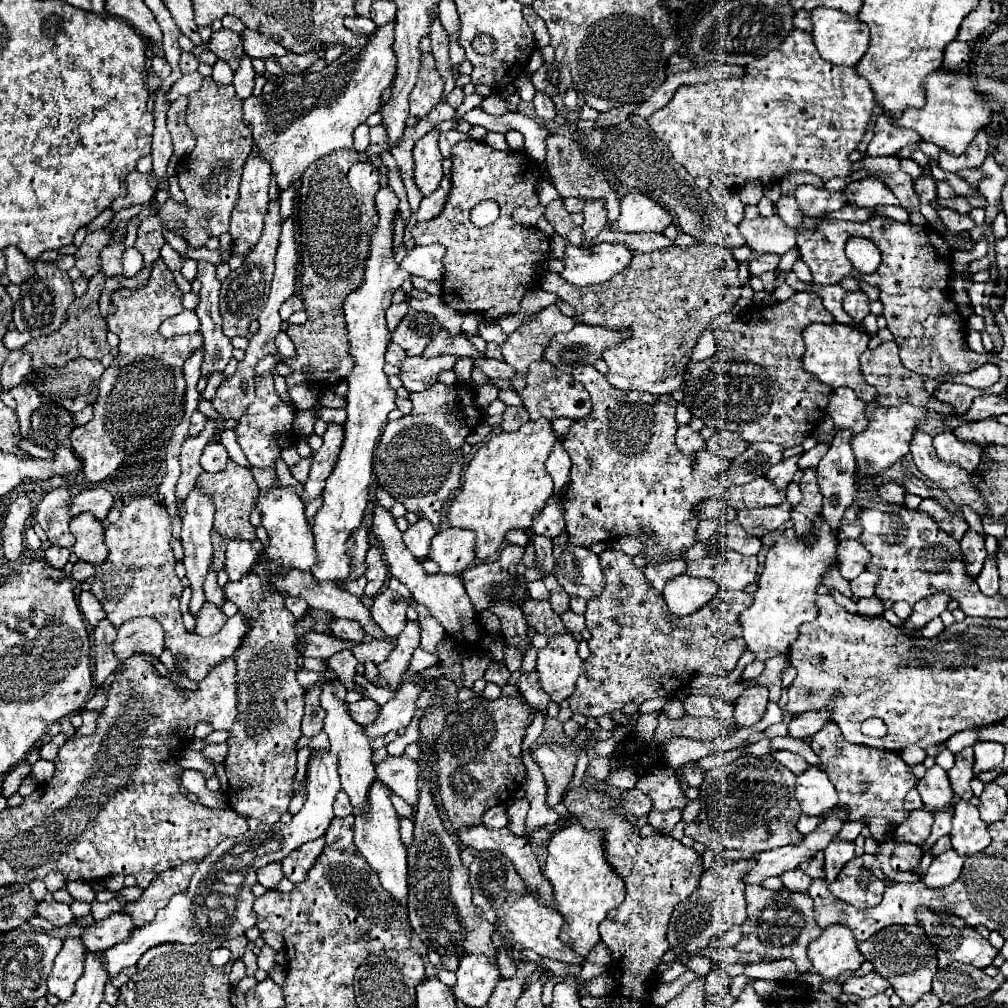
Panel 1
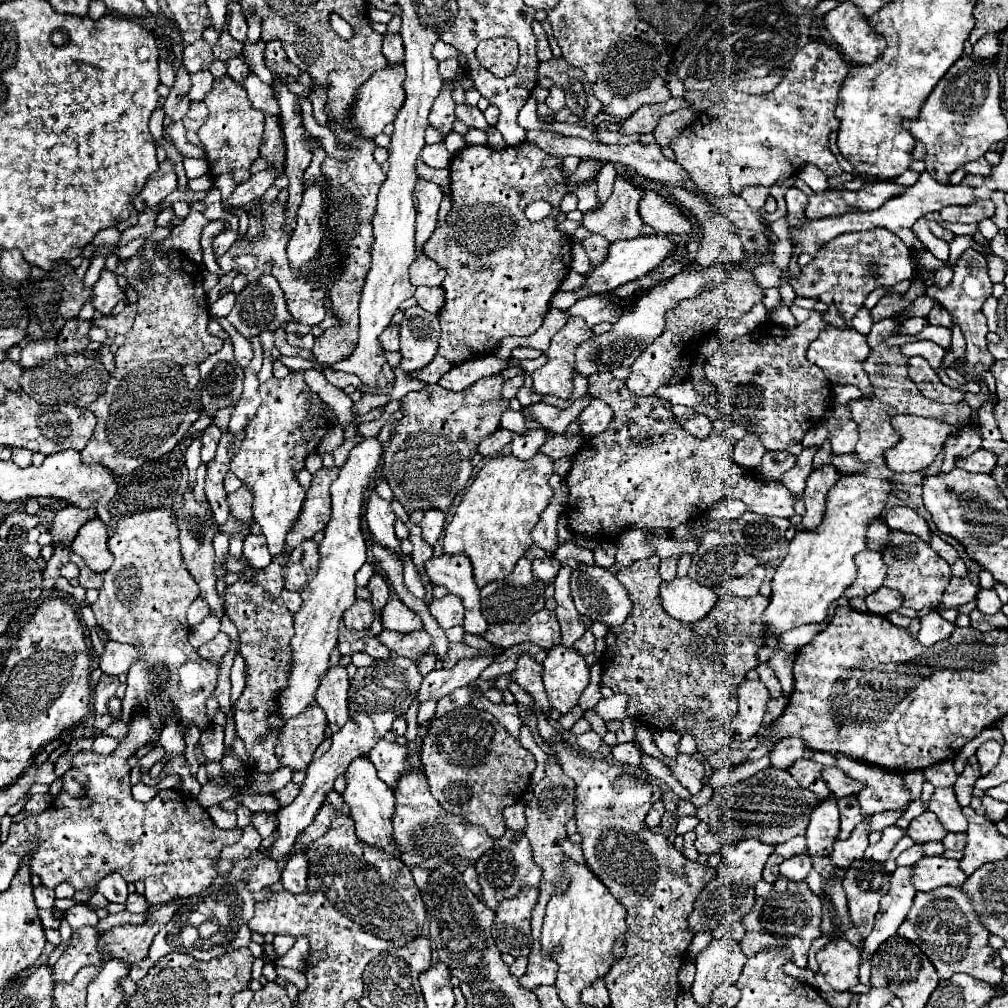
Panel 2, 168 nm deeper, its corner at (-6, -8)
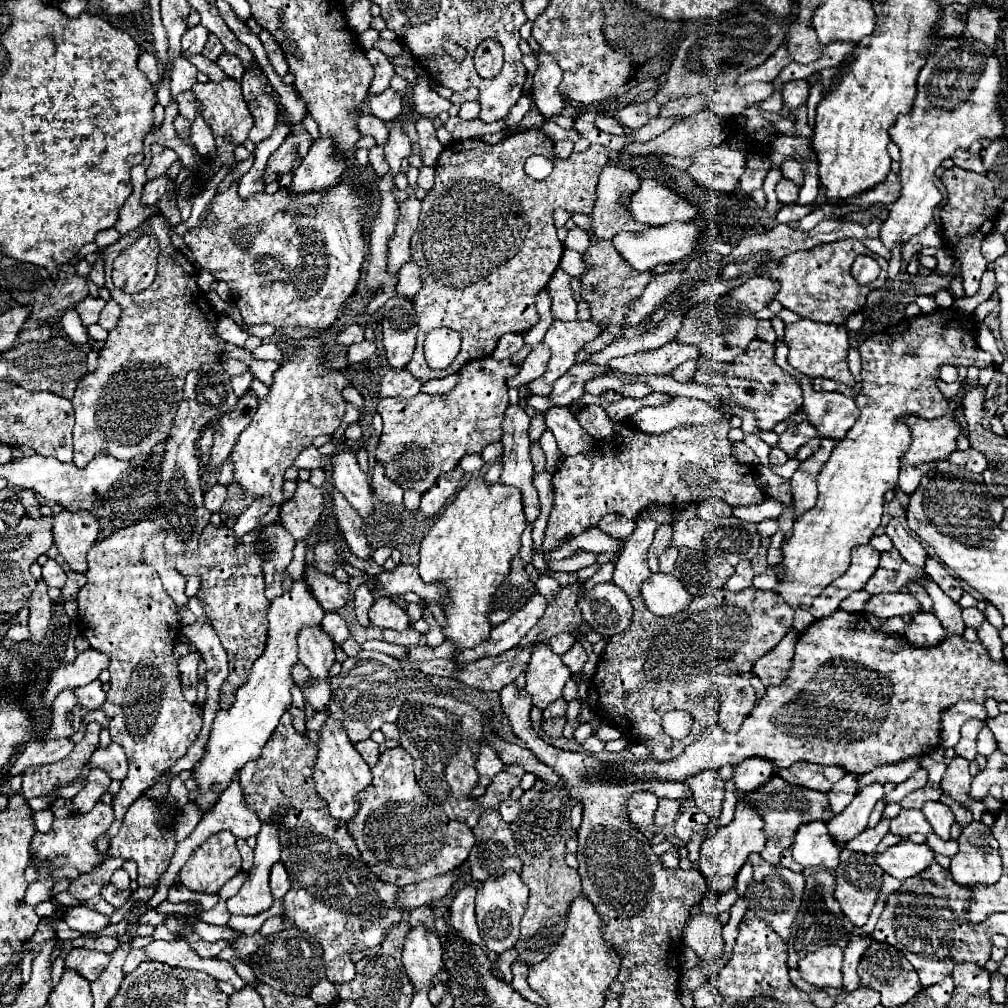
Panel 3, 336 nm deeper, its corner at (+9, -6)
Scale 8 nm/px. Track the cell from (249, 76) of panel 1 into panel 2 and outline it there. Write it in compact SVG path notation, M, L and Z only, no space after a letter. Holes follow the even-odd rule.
M253 13L253 15L247 19L247 23L249 23L249 33L247 33L247 41L245 41L245 43L255 43L255 41L259 41L259 37L261 37L261 17L259 17L257 13Z

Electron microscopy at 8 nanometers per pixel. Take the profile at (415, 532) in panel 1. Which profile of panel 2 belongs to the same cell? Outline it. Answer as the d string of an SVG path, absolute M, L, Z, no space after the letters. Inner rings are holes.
M427 511L423 521L421 521L421 529L423 529L423 539L431 545L437 543L441 531L443 531L443 525L445 525L445 519L447 519L447 513L443 511Z

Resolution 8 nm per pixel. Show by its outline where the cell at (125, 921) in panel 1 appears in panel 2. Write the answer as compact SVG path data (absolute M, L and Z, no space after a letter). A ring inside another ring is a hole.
M79 927L79 931L73 933L67 949L53 965L55 983L69 983L81 967L103 963L103 957L97 951L99 937L95 927Z

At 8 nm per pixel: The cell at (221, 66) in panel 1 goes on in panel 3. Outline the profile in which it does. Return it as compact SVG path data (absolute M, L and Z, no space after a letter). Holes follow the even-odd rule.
M222 53L222 55L220 55L220 59L218 59L216 63L224 69L224 73L226 73L226 75L230 75L230 77L232 77L232 79L236 79L236 81L240 81L240 77L244 75L244 67L240 65L240 59L238 59L236 55Z

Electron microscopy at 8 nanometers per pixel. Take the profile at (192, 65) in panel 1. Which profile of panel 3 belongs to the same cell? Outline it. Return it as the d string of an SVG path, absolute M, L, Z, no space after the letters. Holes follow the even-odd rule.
M196 25L190 27L184 35L182 35L182 53L184 55L198 55L202 53L206 39L208 39L208 29L204 29L204 25Z

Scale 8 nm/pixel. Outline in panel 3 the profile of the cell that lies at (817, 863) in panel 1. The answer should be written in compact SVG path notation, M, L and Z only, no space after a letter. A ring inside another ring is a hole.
M804 869L802 871L804 879L806 879L806 889L804 889L804 897L802 897L802 905L798 909L796 921L790 929L790 941L788 941L788 951L790 951L790 967L796 967L798 961L810 953L816 951L824 945L838 945L838 947L846 947L850 941L850 933L854 929L854 925L844 917L840 905L834 901L834 873L828 869Z

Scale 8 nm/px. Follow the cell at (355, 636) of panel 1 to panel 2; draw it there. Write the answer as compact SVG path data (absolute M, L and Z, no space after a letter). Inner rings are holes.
M357 599L353 603L353 607L345 611L343 621L345 621L347 629L355 629L355 631L369 629L371 621L373 621L373 607L371 607L371 603L365 601L365 599Z

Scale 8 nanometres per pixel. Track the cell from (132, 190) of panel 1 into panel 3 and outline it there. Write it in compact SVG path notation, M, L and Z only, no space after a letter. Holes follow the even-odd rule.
M152 145L152 161L146 169L146 179L162 177L176 159L178 159L178 155L172 149L166 149L162 145Z

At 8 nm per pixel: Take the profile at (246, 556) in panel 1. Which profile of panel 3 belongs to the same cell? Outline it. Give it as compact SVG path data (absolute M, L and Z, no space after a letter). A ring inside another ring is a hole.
M254 501L238 519L236 519L236 525L234 525L234 535L236 539L240 539L242 535L250 533L258 523L260 519L268 513L268 505L264 505L264 501Z

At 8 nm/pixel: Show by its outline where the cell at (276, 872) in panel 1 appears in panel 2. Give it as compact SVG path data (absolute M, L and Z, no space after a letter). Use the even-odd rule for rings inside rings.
M263 857L257 867L251 871L251 875L247 877L247 889L249 891L261 891L263 887L267 885L273 885L281 879L281 869L279 865L269 859L269 857Z

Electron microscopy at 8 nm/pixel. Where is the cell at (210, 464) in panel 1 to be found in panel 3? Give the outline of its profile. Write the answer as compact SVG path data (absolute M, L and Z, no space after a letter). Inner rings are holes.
M216 483L216 485L204 495L204 505L206 505L206 509L208 509L210 513L216 513L216 511L220 509L220 505L222 505L224 499L226 499L226 487L220 485L220 483Z

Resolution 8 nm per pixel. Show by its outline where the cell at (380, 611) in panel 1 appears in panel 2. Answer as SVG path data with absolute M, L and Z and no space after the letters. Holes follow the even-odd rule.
M391 599L383 611L381 611L381 619L383 619L383 627L391 629L391 631L399 631L399 633L411 633L421 629L421 619L399 599Z

